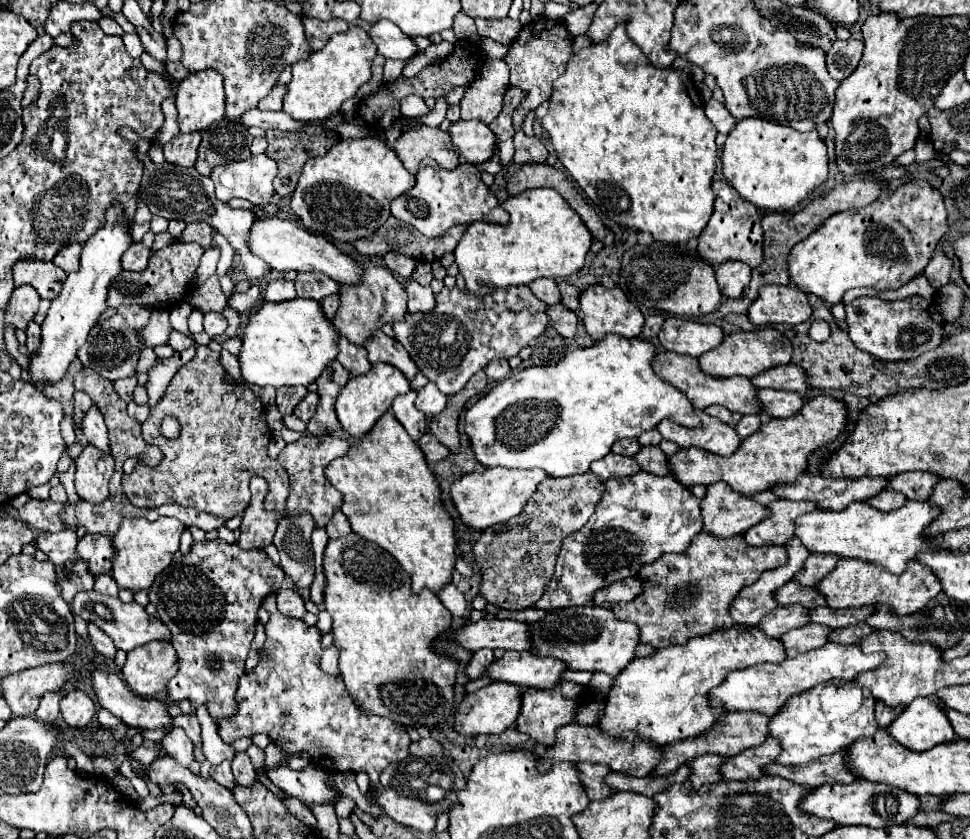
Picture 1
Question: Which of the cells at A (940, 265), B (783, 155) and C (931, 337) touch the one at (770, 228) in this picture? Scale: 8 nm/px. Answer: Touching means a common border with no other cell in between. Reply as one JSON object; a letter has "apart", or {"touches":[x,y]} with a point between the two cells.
{"A":"apart","B":{"touches":[778,210]},"C":"apart"}

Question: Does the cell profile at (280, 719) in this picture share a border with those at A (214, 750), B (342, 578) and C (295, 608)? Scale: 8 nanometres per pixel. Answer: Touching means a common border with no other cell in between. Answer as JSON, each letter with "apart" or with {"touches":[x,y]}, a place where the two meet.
{"A":{"touches":[221,737]},"B":{"touches":[366,710]},"C":{"touches":[281,612]}}

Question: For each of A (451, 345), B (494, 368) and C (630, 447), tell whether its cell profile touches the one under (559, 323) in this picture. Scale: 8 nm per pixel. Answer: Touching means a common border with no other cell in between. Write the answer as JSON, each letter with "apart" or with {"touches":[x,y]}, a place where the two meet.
{"A":{"touches":[547,314]},"B":"apart","C":"apart"}

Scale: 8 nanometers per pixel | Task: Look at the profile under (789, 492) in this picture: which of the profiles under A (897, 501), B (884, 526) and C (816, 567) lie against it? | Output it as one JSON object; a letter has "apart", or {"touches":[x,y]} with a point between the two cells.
{"A":{"touches":[876,495]},"B":{"touches":[843,508]},"C":"apart"}

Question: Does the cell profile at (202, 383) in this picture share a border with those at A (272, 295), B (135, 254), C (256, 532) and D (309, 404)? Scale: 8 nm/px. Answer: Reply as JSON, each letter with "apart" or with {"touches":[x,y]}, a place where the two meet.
{"A":"apart","B":"apart","C":{"touches":[249,489]},"D":"apart"}

